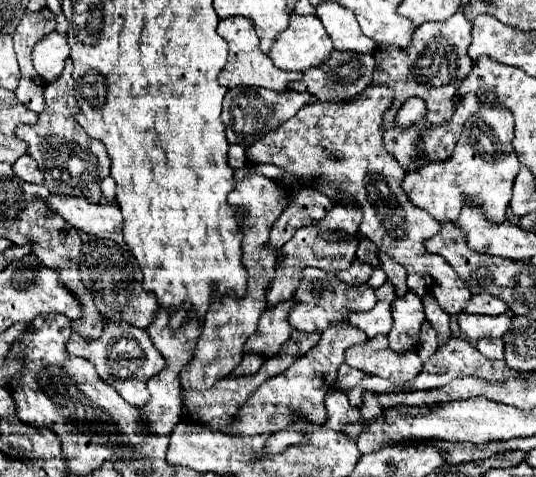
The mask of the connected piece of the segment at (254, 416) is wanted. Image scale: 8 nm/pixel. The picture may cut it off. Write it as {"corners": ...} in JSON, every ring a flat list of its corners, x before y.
{"corners":[[338,323,338,327,328,327,318,345,312,347,308,353,300,355,284,373,274,375,266,379,254,393,252,399,240,407,238,415,230,419,230,427,226,427,232,435,258,435,258,433,274,433,282,427,286,427,286,415,298,415,308,417,310,421,324,423,324,395,328,389,332,389,338,365,344,361,344,351,352,345,366,343,366,335,358,331,356,327,350,327,346,323]]}

